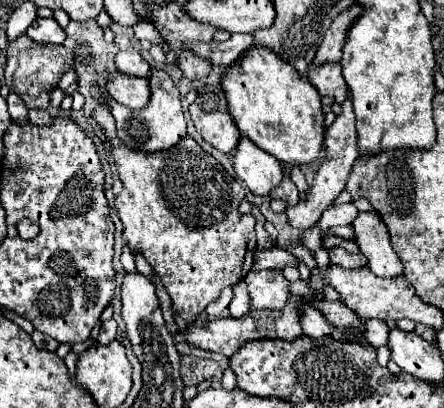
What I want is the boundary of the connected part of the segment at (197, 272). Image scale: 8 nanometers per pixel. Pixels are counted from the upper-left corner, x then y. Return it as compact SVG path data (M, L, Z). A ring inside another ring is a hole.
M99 104L93 110L95 122L101 126L111 142L111 154L123 182L123 190L115 196L117 214L123 222L123 238L131 252L141 250L145 260L153 266L173 300L173 312L179 314L201 314L209 302L217 300L225 286L241 282L251 266L257 250L255 244L255 218L239 214L239 204L245 198L245 188L225 172L225 168L207 154L191 136L183 138L175 148L163 152L139 152L129 150L115 132L115 118L109 106Z

